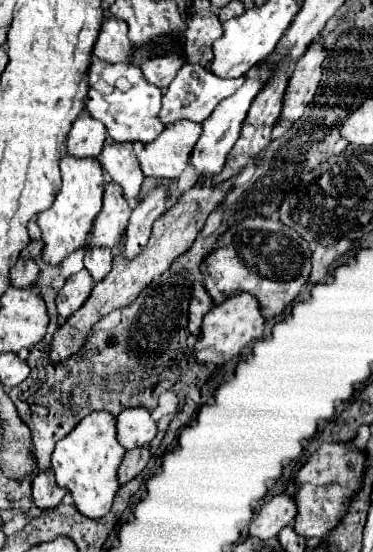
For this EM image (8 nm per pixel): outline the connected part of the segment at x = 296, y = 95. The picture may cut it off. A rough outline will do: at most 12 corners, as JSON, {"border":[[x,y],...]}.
{"border":[[316,38],[292,66],[280,120],[296,122],[316,94],[328,52]]}

